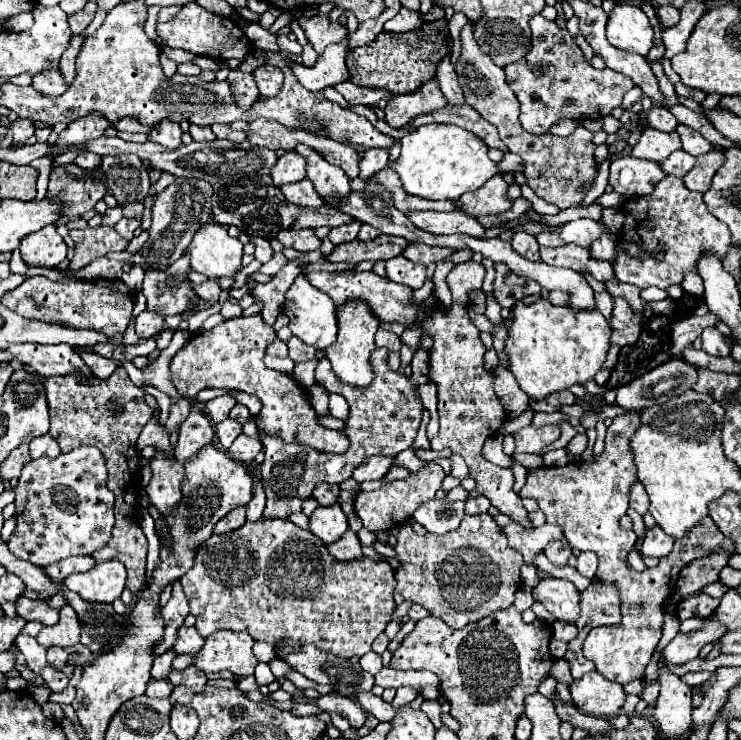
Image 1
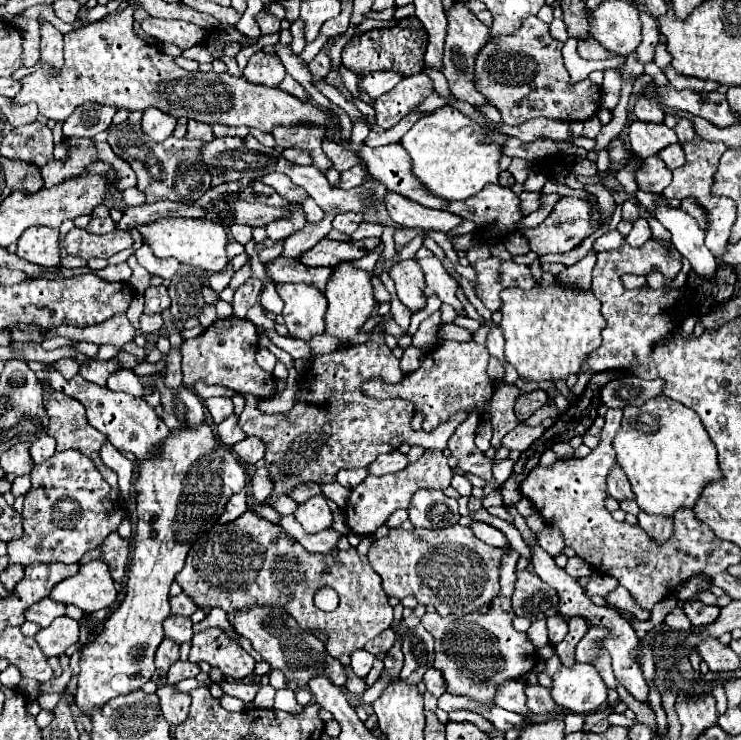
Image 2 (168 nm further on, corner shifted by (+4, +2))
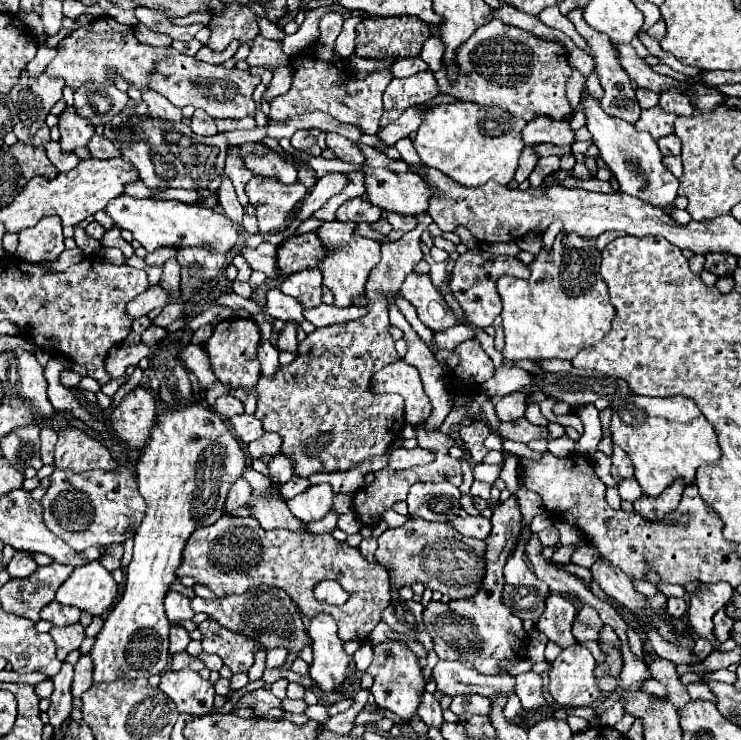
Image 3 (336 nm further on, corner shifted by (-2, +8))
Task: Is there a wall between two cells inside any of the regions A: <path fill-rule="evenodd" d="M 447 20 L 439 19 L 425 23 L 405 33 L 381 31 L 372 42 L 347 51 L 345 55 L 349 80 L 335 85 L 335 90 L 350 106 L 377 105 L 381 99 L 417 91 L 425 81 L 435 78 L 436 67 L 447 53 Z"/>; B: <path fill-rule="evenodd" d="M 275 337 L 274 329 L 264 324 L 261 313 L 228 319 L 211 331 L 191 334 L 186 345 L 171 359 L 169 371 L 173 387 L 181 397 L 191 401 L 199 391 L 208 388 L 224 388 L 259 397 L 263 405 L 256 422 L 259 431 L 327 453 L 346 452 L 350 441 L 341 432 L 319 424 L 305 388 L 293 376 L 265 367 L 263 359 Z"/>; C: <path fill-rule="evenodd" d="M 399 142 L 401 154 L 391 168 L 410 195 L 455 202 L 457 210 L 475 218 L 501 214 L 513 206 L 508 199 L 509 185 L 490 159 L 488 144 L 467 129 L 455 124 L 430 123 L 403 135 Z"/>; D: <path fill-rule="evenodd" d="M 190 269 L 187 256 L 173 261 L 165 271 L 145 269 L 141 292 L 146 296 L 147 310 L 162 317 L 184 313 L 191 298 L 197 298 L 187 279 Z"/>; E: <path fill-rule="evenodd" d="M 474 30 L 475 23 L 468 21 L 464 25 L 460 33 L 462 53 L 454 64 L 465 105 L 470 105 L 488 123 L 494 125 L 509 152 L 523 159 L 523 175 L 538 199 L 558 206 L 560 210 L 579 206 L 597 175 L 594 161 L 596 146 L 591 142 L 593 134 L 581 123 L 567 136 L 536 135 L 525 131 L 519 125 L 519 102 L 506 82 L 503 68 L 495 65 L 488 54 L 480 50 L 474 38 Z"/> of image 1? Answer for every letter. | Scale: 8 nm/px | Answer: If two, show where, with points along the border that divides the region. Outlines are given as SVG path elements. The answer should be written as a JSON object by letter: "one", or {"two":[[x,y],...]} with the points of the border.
{"A":{"two":[[349,80],[362,86],[385,88],[391,94]]},"B":"one","C":{"two":[[500,174],[494,174],[479,188],[465,192],[455,202]]},"D":"one","E":"one"}

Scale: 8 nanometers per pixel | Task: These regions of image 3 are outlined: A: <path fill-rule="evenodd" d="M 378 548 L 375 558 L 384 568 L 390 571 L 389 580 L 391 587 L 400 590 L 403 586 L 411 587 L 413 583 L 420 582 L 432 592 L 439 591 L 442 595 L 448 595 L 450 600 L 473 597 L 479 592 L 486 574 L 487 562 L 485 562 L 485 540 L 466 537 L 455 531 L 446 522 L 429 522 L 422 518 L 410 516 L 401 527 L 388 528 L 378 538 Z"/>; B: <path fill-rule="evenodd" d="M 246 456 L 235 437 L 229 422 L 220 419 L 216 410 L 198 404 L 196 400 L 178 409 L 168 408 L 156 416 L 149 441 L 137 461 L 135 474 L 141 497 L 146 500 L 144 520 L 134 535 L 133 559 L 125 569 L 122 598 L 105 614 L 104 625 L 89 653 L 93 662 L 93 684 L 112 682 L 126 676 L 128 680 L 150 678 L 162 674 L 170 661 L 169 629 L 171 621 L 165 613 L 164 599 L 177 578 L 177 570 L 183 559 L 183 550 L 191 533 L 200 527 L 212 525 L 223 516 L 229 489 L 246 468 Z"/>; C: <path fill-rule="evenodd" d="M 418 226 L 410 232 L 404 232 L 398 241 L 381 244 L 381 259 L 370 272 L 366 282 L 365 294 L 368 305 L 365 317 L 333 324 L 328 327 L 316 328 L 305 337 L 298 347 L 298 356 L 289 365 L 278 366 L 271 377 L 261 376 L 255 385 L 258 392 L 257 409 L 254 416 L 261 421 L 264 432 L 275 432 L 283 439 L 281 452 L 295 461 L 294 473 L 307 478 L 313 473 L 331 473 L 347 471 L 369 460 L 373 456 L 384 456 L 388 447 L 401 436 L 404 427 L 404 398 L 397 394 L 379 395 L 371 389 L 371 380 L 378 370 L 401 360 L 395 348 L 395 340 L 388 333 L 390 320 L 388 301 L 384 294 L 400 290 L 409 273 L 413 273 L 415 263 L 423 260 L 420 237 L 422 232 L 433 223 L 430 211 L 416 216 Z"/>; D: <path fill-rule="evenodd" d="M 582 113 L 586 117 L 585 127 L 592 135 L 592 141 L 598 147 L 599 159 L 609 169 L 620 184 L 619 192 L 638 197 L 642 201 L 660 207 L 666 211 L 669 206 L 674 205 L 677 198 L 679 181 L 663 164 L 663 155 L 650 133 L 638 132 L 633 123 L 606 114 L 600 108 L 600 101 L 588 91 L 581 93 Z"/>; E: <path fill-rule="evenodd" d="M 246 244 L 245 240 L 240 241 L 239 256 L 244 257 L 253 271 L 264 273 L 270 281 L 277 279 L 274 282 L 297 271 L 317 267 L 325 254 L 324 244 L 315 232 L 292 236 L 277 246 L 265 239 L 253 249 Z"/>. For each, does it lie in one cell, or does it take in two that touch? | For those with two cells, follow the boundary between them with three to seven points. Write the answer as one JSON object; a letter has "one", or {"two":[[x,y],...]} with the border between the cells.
{"A":"one","B":"one","C":"one","D":"one","E":{"two":[[277,246],[274,263],[282,278]]}}

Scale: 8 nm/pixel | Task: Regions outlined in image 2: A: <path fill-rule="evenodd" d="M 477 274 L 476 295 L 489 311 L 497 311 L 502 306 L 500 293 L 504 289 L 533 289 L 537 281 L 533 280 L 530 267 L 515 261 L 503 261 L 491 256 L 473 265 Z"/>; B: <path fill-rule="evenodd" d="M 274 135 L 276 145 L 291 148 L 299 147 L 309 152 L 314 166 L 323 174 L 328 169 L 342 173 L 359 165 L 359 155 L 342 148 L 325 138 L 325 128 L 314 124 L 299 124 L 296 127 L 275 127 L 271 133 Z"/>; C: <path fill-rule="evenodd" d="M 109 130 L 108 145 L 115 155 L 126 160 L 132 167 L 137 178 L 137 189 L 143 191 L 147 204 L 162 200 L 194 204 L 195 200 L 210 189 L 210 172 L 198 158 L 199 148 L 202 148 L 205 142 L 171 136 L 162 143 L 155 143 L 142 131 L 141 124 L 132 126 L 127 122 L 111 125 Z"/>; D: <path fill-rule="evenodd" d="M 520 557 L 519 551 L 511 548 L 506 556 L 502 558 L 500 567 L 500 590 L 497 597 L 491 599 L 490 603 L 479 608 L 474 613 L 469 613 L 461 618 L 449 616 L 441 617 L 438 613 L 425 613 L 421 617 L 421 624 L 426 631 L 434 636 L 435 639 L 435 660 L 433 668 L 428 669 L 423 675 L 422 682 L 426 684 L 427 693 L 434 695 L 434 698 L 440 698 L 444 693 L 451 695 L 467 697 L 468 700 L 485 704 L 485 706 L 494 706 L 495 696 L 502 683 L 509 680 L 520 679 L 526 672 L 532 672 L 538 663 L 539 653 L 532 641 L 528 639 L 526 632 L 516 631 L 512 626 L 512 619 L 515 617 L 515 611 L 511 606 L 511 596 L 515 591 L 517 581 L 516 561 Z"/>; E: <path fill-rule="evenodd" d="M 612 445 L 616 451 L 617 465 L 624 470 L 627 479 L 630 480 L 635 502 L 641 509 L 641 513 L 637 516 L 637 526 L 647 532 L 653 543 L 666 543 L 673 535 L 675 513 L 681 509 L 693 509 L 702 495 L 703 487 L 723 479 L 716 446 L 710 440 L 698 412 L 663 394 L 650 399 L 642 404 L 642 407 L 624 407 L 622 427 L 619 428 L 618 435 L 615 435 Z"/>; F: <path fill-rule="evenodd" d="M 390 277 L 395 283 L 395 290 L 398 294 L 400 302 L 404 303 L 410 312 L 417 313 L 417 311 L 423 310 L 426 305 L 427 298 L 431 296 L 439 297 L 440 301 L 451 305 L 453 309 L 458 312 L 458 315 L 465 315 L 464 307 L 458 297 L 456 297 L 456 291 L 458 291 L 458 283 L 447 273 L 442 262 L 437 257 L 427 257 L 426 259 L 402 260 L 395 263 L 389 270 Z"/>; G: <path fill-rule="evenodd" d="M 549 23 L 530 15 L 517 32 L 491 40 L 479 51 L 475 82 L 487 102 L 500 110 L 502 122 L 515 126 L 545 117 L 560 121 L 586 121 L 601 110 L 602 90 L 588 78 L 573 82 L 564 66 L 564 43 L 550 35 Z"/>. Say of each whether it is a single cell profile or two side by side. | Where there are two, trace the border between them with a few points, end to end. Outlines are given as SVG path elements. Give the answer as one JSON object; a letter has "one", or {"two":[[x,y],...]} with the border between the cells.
{"A":"one","B":{"two":[[324,137],[320,143],[320,149],[333,167]]},"C":"one","D":{"two":[[433,668],[435,667],[443,676],[447,692]]},"E":{"two":[[641,511],[657,515],[672,518]]},"F":{"two":[[418,261],[417,263],[423,273],[423,293],[426,298]]},"G":"one"}

